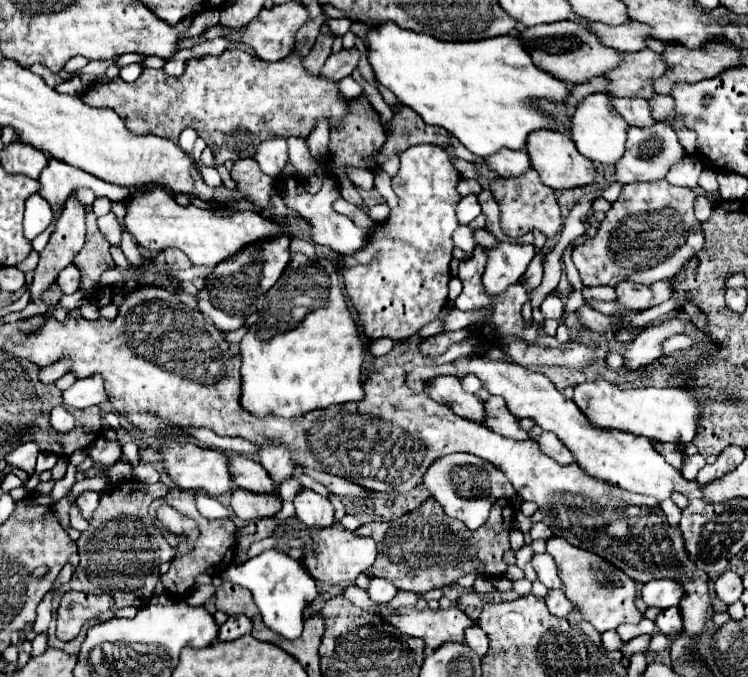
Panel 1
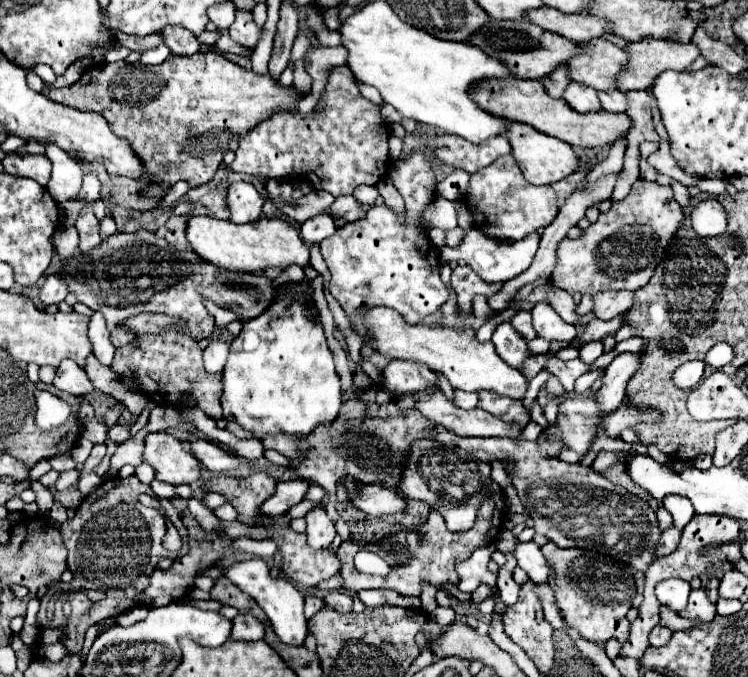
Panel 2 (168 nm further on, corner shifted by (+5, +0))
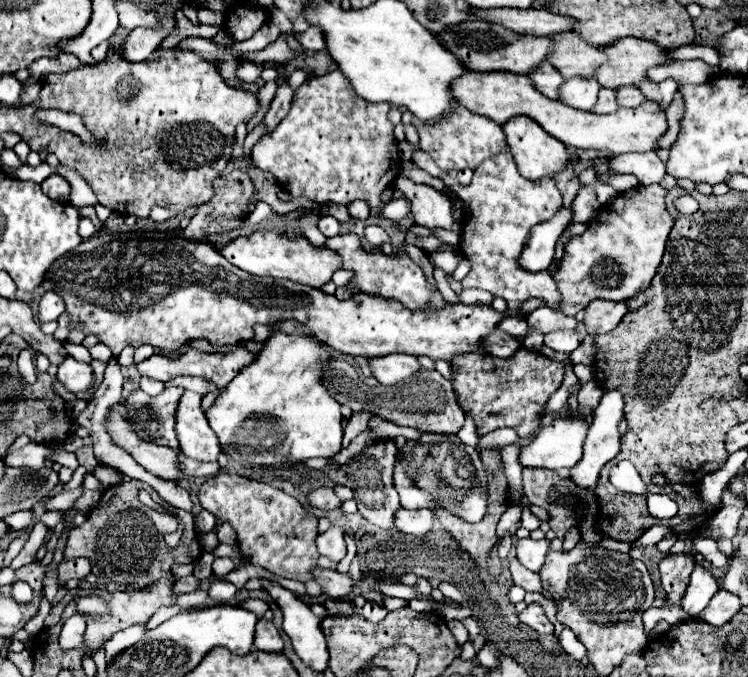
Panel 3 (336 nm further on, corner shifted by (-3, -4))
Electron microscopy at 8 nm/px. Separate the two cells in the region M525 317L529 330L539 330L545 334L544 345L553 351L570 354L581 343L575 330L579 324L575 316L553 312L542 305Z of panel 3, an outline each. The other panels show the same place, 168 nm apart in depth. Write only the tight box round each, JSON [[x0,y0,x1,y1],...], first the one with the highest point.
[[525,305,579,334],[544,328,581,354]]

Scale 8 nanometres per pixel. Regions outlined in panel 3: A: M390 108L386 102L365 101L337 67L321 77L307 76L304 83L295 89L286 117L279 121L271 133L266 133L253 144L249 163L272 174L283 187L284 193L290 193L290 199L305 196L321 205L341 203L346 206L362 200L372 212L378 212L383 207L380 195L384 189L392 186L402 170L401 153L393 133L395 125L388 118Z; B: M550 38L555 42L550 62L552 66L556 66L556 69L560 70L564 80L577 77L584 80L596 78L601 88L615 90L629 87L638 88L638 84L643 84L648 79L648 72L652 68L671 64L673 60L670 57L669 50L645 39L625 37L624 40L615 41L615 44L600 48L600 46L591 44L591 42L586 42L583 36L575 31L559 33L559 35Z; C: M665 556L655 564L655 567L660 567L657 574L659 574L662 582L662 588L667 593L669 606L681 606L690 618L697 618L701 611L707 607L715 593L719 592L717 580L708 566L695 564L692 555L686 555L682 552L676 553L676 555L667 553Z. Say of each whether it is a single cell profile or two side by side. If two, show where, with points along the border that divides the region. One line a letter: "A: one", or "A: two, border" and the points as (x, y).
A: one
B: two, border (602, 49), (606, 52), (607, 58), (595, 71), (595, 77)
C: two, border (695, 564), (689, 574), (687, 584), (680, 595), (680, 605)

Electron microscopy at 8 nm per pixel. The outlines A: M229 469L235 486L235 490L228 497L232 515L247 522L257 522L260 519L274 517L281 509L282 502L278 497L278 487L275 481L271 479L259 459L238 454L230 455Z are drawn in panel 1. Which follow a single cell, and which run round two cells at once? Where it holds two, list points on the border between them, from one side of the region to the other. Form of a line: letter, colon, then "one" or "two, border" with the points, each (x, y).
A: two, border (235, 489), (245, 488), (251, 492), (271, 493), (277, 497)

